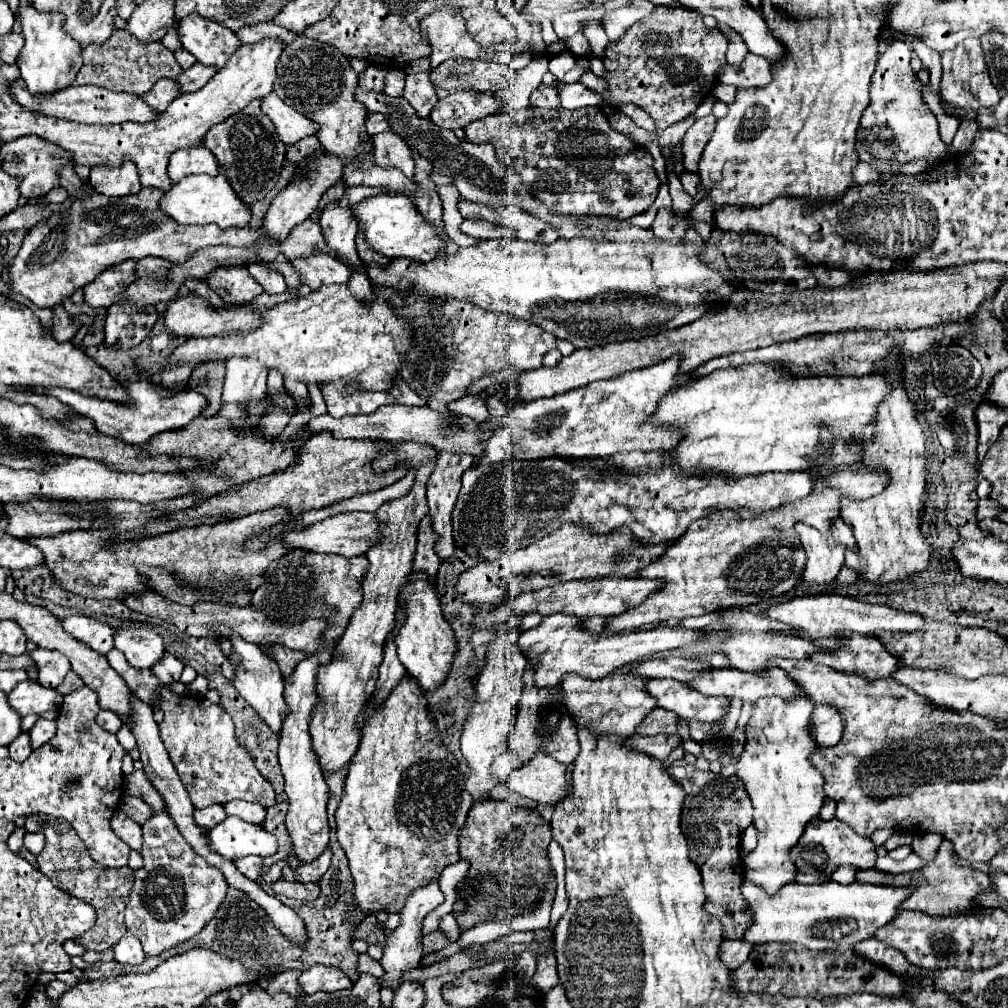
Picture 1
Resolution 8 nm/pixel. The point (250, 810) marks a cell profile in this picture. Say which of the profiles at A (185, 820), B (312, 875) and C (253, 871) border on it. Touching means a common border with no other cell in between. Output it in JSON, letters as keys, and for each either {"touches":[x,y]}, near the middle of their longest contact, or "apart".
{"A":"apart","B":"apart","C":"apart"}

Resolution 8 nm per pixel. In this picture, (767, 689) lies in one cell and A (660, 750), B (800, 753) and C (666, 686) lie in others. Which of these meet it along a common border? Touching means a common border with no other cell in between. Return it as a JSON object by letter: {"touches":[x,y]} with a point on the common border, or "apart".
{"A":"apart","B":{"touches":[777,696]},"C":{"touches":[703,693]}}

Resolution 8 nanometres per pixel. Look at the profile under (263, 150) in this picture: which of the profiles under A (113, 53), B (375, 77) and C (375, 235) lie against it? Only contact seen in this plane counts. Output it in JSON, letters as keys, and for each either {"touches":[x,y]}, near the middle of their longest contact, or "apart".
{"A":"apart","B":"apart","C":"apart"}

